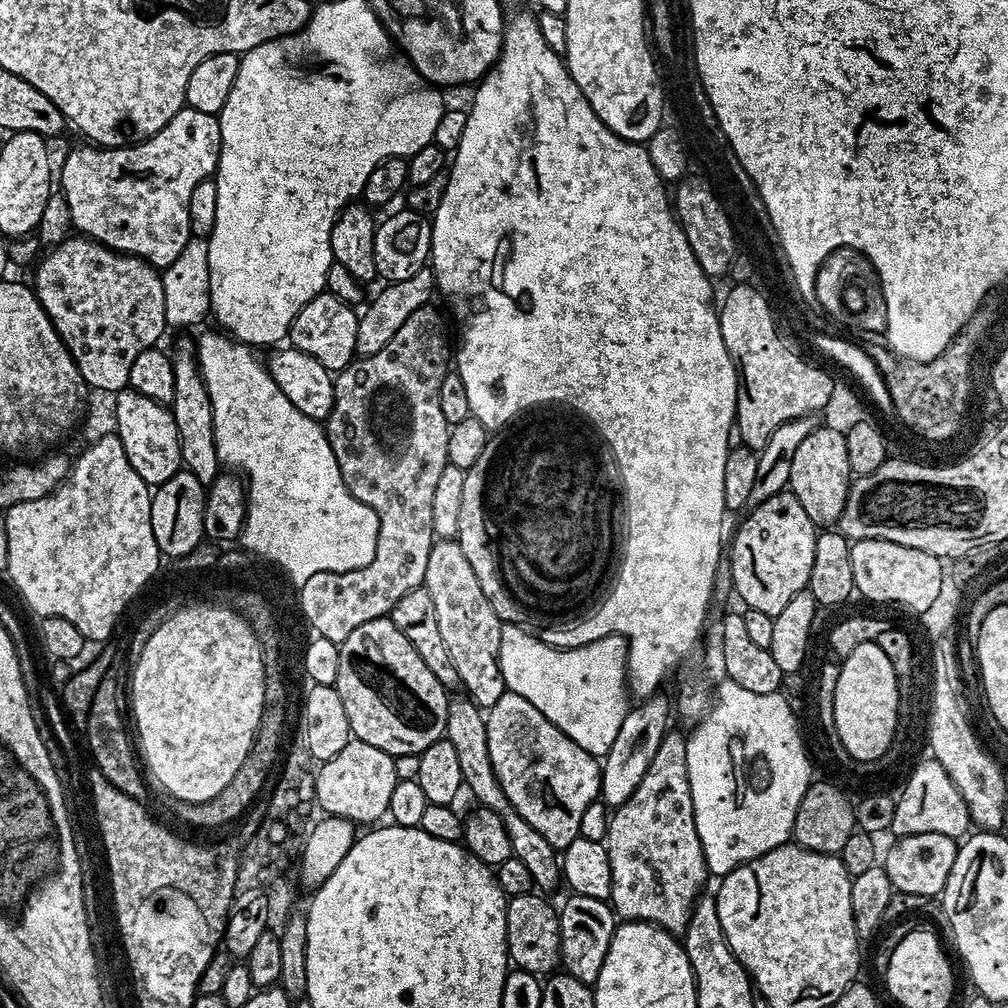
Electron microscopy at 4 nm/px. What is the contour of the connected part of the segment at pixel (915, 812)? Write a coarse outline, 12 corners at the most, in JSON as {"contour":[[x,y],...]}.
{"contour":[[940,761],[909,774],[891,835],[963,837],[968,804]]}

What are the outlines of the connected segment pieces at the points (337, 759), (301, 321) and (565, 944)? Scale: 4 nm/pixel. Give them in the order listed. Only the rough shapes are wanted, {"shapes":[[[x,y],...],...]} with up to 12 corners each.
{"shapes":[[[352,738],[316,772],[321,813],[389,815],[393,756]],[[325,290],[298,310],[291,347],[339,374],[357,355],[357,309]],[[575,894],[559,905],[560,964],[595,985],[618,917]]]}

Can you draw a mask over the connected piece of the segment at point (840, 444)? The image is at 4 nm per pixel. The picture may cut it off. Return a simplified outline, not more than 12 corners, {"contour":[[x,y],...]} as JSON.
{"contour":[[841,429],[799,443],[787,487],[813,524],[832,526],[854,477]]}

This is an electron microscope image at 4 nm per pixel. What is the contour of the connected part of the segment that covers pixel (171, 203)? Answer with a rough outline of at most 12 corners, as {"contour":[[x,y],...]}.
{"contour":[[181,108],[58,168],[73,229],[157,270],[189,239],[220,121]]}

